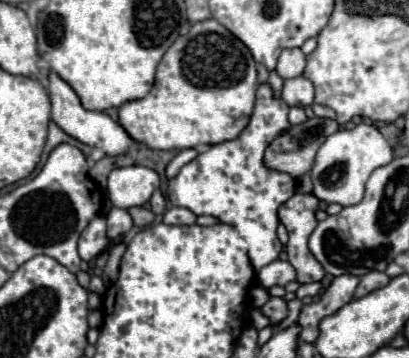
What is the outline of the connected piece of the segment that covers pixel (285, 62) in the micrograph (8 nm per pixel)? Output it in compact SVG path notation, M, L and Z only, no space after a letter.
M290 48L290 50L282 50L278 64L276 64L276 72L280 78L296 78L304 72L306 66L306 56L302 54L300 48Z

